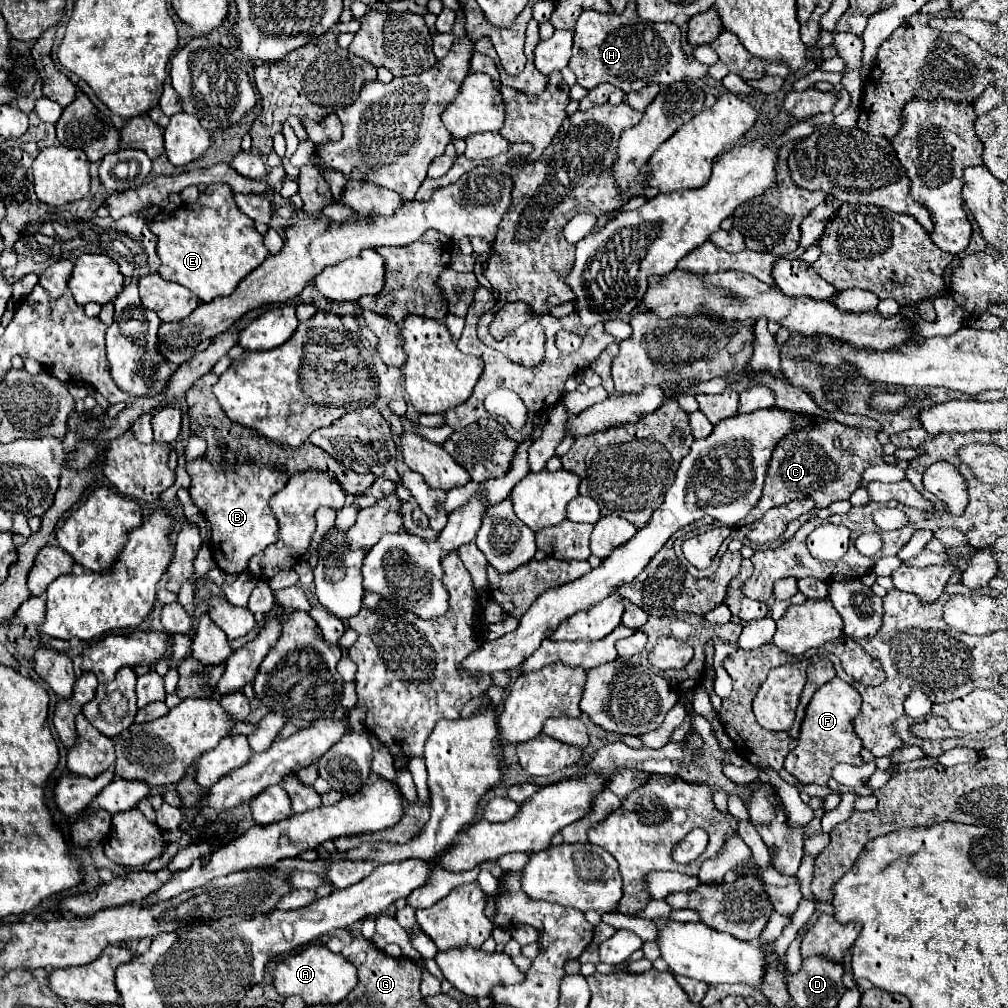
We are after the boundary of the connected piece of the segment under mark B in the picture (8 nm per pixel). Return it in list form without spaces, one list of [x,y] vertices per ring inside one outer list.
[[[204,455],[186,463],[186,471],[192,479],[190,495],[202,515],[210,521],[212,537],[210,549],[218,567],[226,573],[242,573],[248,569],[248,559],[262,553],[276,541],[276,515],[270,509],[270,497],[280,491],[288,477],[280,467],[268,467],[260,463],[228,463],[228,467],[214,467]]]

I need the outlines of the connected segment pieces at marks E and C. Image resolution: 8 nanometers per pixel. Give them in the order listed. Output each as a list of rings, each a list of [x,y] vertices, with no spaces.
[[[214,183],[200,193],[198,201],[194,203],[194,213],[190,207],[182,205],[166,219],[150,219],[148,227],[158,239],[156,253],[162,261],[158,275],[188,287],[202,301],[230,295],[236,285],[268,255],[254,221],[244,217],[244,213],[240,213],[236,207],[234,191],[228,183]]]
[[[814,415],[814,423],[800,427],[798,431],[788,433],[784,439],[780,439],[780,443],[774,449],[770,467],[768,467],[768,475],[766,475],[766,483],[764,483],[764,491],[760,501],[754,505],[754,509],[748,513],[746,523],[752,523],[756,519],[760,519],[768,509],[808,497],[816,503],[816,509],[820,507],[828,507],[834,501],[840,499],[850,499],[850,495],[860,487],[862,481],[862,473],[870,467],[870,465],[880,465],[884,451],[878,443],[876,437],[870,435],[870,429],[850,429],[834,419],[826,419],[822,415]]]

